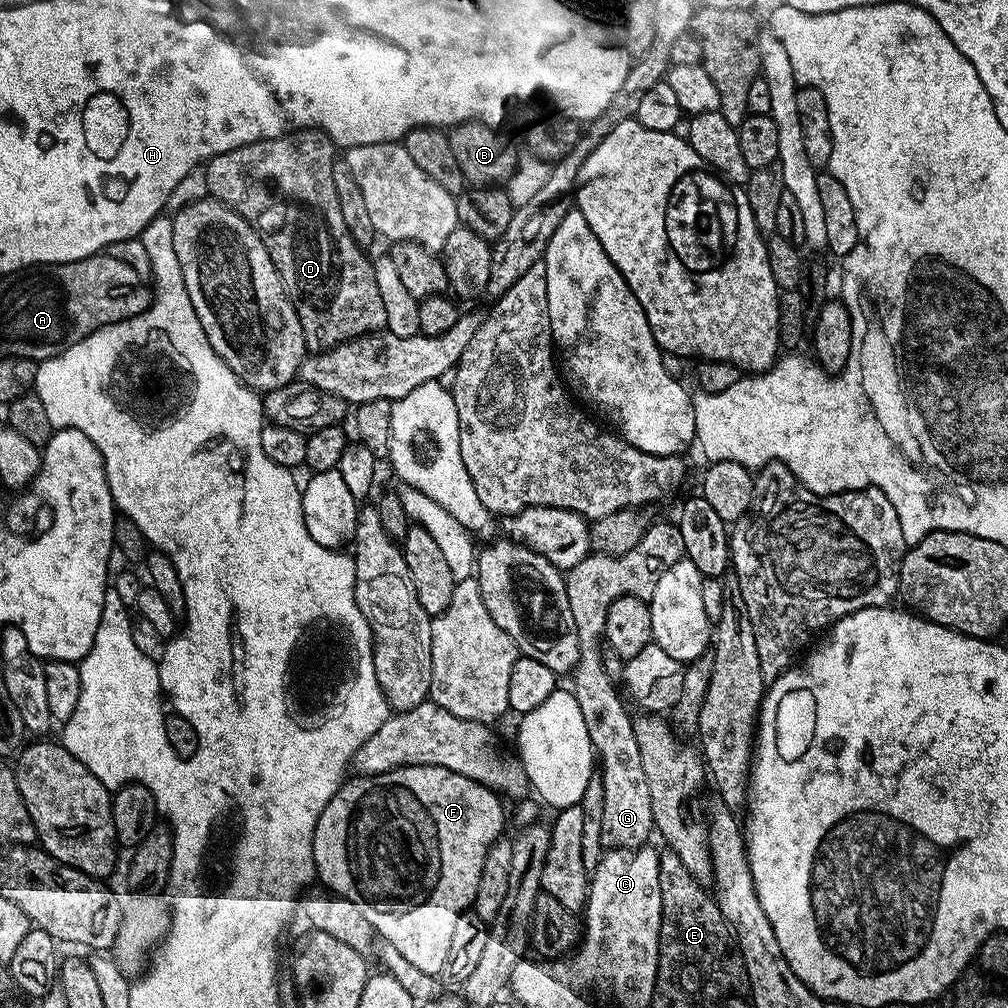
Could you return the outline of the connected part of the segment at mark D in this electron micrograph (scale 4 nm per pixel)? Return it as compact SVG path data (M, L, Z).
M302 128L299 132L287 132L285 136L259 140L215 156L206 165L208 196L233 208L255 228L282 278L305 337L309 341L321 340L324 346L337 346L353 338L379 333L386 322L386 310L382 307L372 269L373 261L368 260L364 253L367 251L354 242L342 219L342 206L338 206L338 190L334 186L337 159L337 145L327 134L314 128Z

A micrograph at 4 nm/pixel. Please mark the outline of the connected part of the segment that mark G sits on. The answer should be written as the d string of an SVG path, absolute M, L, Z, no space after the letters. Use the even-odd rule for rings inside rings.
M652 522L649 523L648 533L640 539L640 545L634 550L621 556L589 554L582 562L578 562L578 566L566 572L566 598L570 602L570 614L574 614L574 626L578 626L580 639L580 657L570 676L570 691L578 698L578 707L582 710L582 719L586 721L586 730L590 730L592 751L596 753L598 761L604 799L600 847L604 850L645 847L649 843L648 835L654 832L649 783L642 770L642 759L632 725L633 717L624 709L625 701L617 685L602 668L600 650L604 637L604 619L618 598L633 596L639 600L651 600L662 574L666 574L674 562L683 559L685 555L679 523Z

